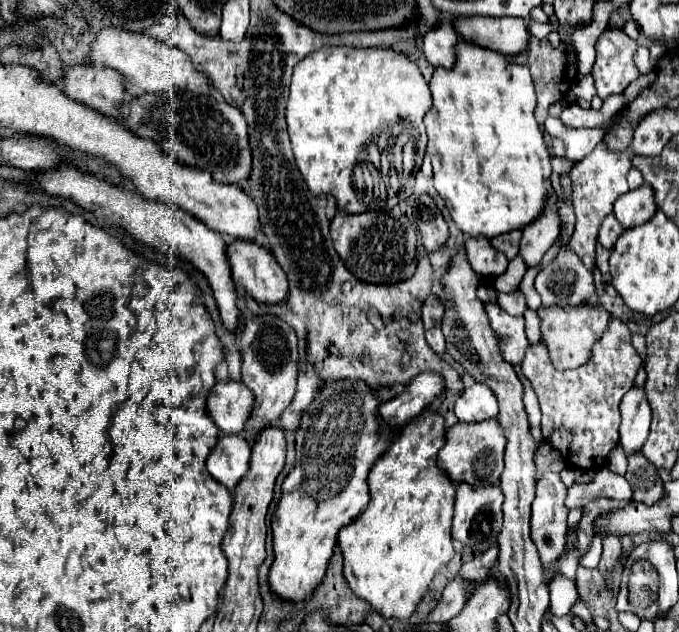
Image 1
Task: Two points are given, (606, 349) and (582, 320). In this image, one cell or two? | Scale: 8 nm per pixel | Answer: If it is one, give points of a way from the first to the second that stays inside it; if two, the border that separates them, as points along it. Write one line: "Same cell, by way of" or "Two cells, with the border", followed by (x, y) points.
Two cells, with the border (572, 370), (590, 361), (592, 349), (596, 346), (596, 343), (600, 342), (602, 335), (605, 335), (605, 332), (610, 330)

